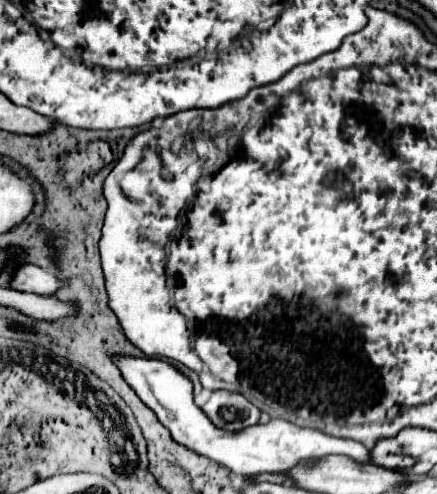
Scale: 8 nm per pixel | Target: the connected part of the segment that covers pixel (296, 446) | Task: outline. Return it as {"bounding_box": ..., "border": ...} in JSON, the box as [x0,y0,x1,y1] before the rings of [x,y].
{"bounding_box":[115,357,371,477],"border":[[[117,357],[115,363],[123,373],[125,381],[135,389],[141,401],[155,411],[159,421],[169,429],[171,437],[177,443],[197,451],[203,457],[217,461],[219,465],[229,467],[229,471],[239,477],[259,475],[259,473],[287,473],[299,463],[305,461],[317,463],[327,455],[347,455],[357,463],[371,461],[369,449],[359,441],[331,437],[317,429],[303,429],[285,419],[271,419],[267,425],[255,425],[235,433],[217,429],[207,419],[207,415],[193,403],[191,381],[185,375],[181,375],[173,365],[159,359],[131,359],[131,357]]]}

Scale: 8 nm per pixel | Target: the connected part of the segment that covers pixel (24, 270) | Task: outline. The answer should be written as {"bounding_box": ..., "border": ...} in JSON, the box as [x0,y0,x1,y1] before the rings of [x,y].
{"bounding_box":[11,265,59,297],"border":[[[21,265],[11,281],[13,289],[25,291],[25,293],[35,293],[35,295],[45,295],[51,297],[59,291],[59,279],[55,273],[35,267],[35,265]]]}

